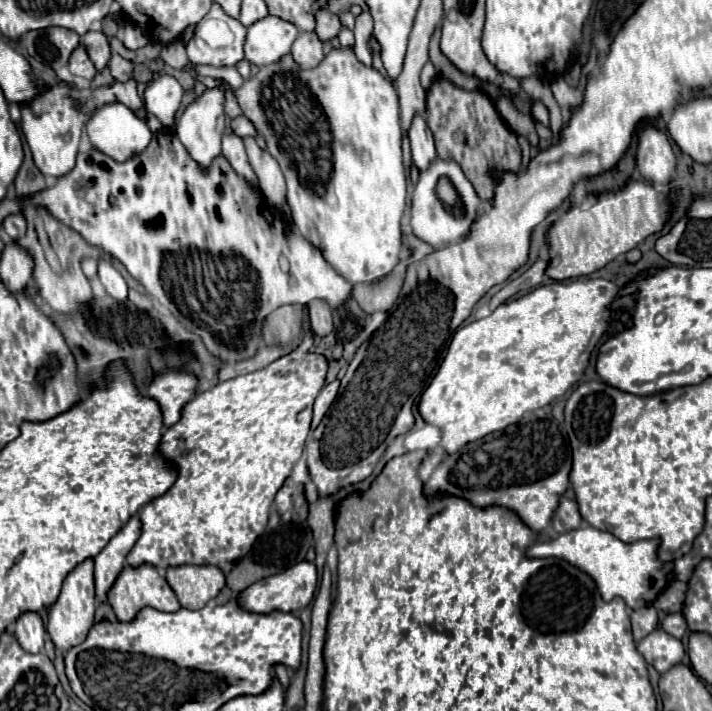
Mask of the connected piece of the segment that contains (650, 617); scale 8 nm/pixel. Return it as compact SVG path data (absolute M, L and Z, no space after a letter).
M653 605L633 611L631 613L631 623L633 623L633 637L639 643L645 635L649 635L653 629L657 629L659 625L659 617L657 617L657 609Z

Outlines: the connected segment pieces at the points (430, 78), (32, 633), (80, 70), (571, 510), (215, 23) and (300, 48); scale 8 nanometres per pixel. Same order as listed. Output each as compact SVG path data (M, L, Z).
M427 61L423 71L420 73L420 83L425 89L429 89L433 85L433 81L435 81L435 69L433 69L433 63Z
M25 611L25 615L21 615L21 619L17 619L17 623L13 623L13 631L15 631L19 645L29 653L39 653L39 649L45 643L43 641L45 625L43 625L41 615L35 611Z
M79 45L77 51L73 51L73 55L69 57L69 71L77 77L83 77L83 79L93 79L95 77L95 65L91 63L87 51L83 49L83 45Z
M563 497L561 499L561 505L553 517L553 529L555 533L565 533L565 531L573 531L577 527L583 525L583 519L581 519L581 513L579 513L579 507L575 501Z
M213 1L211 11L201 19L201 23L195 25L193 37L187 41L187 55L193 65L237 65L237 61L243 59L243 43L245 43L247 27L241 25L239 19L233 19L221 11L221 5Z
M315 31L299 33L291 47L291 55L305 69L317 67L323 59L323 43L321 43L321 39L317 39Z

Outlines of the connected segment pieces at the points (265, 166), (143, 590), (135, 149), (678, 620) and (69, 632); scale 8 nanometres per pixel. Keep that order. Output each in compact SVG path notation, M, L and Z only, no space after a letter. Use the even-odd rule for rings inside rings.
M245 137L243 139L247 155L249 155L249 163L259 179L259 189L265 197L265 201L271 207L281 207L285 203L285 177L277 165L277 161L263 149L259 149L259 145L255 143L253 137Z
M145 563L141 567L125 565L123 571L119 573L119 577L115 579L113 587L109 589L107 601L113 607L119 621L131 621L143 607L153 607L153 609L159 609L159 611L177 611L181 607L173 589L165 581L165 577L161 577L157 573L157 569L149 563Z
M109 103L109 105L103 105L101 109L97 109L95 115L87 121L85 129L87 129L87 137L89 137L91 145L115 161L127 161L133 155L141 153L153 137L147 123L143 119L139 119L129 107L125 107L121 103Z
M679 611L679 613L669 613L669 615L663 619L661 627L663 627L667 633L671 633L673 637L677 637L677 639L681 639L681 637L685 635L685 631L687 631L687 623L685 623L685 617L683 617L681 611Z
M85 559L79 563L63 581L63 589L57 597L57 603L53 603L49 611L47 631L53 639L57 649L67 651L73 645L79 645L85 641L89 629L93 627L93 615L95 615L95 581L93 581L93 559Z

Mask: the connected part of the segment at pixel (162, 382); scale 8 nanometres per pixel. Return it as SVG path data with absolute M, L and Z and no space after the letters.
M185 369L159 371L149 385L149 397L159 401L165 427L171 427L181 417L181 411L189 399L195 397L197 377Z

